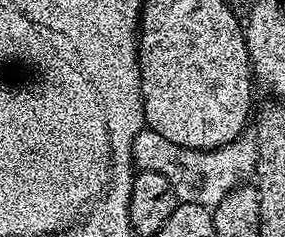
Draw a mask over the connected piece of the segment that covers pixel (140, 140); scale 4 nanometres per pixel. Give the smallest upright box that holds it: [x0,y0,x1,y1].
[132,128,258,208]

